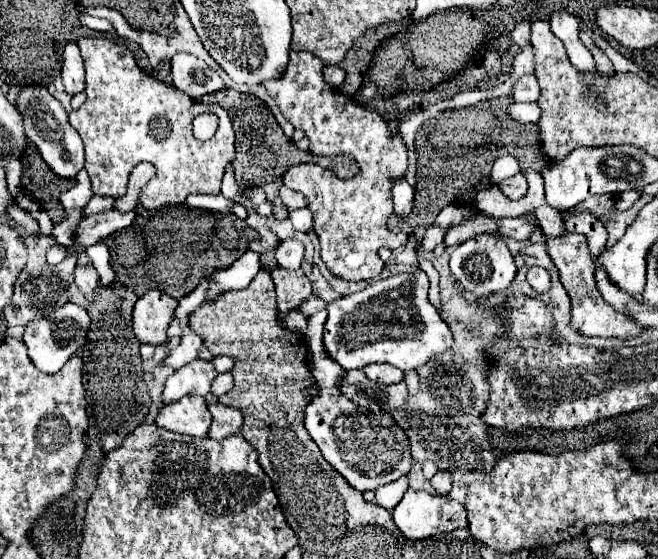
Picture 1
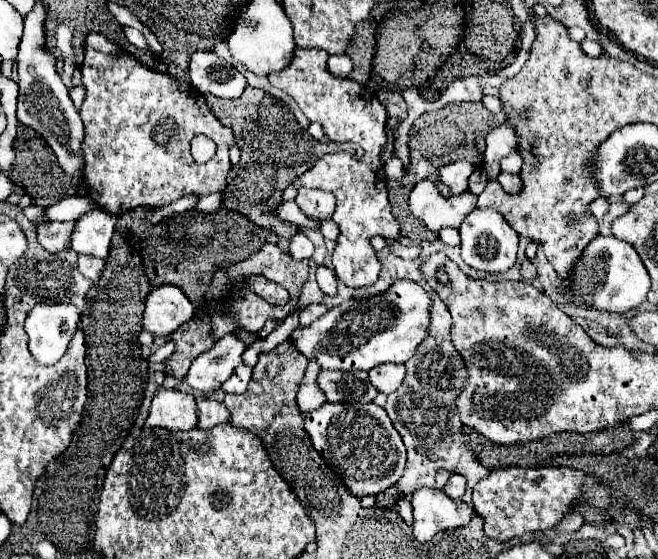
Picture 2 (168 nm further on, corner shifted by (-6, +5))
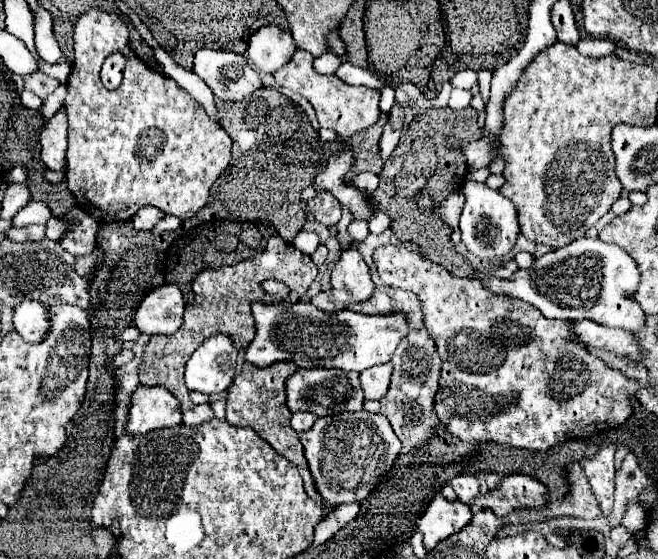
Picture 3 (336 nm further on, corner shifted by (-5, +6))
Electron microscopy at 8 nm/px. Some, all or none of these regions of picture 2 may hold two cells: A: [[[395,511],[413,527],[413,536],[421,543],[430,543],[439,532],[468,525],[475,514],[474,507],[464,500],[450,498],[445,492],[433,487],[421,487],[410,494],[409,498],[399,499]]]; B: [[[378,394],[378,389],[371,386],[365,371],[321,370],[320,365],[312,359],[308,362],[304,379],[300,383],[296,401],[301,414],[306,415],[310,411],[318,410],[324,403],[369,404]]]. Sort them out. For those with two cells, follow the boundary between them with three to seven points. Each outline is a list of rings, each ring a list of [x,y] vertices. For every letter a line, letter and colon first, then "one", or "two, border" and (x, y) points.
A: two, border (409, 497), (412, 507), (413, 526)
B: two, border (321, 370), (316, 375), (315, 382), (318, 390), (327, 402)

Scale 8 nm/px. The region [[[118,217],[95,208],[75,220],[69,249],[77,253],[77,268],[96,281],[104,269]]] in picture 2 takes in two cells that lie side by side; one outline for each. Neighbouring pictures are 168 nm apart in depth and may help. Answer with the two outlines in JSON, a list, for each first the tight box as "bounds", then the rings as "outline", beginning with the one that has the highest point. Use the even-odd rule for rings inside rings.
[{"bounds":[69,208,118,258],"outline":[[[95,208],[75,220],[69,249],[77,254],[108,258],[118,217]]]},{"bounds":[76,254,105,281],"outline":[[[77,254],[76,265],[79,272],[83,274],[85,278],[89,278],[90,281],[96,281],[104,269],[105,259],[85,254]]]}]

